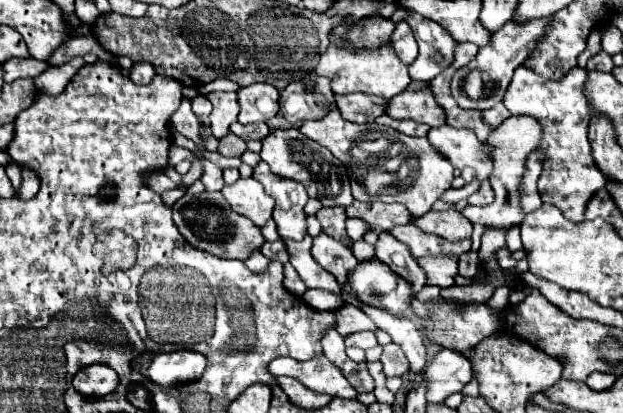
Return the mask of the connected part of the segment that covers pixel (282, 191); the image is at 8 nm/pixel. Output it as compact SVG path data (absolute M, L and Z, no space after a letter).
M264 161L254 167L252 177L260 181L266 193L276 201L276 211L272 213L272 219L276 221L280 237L302 241L306 237L306 215L302 209L308 201L304 185L274 175Z

